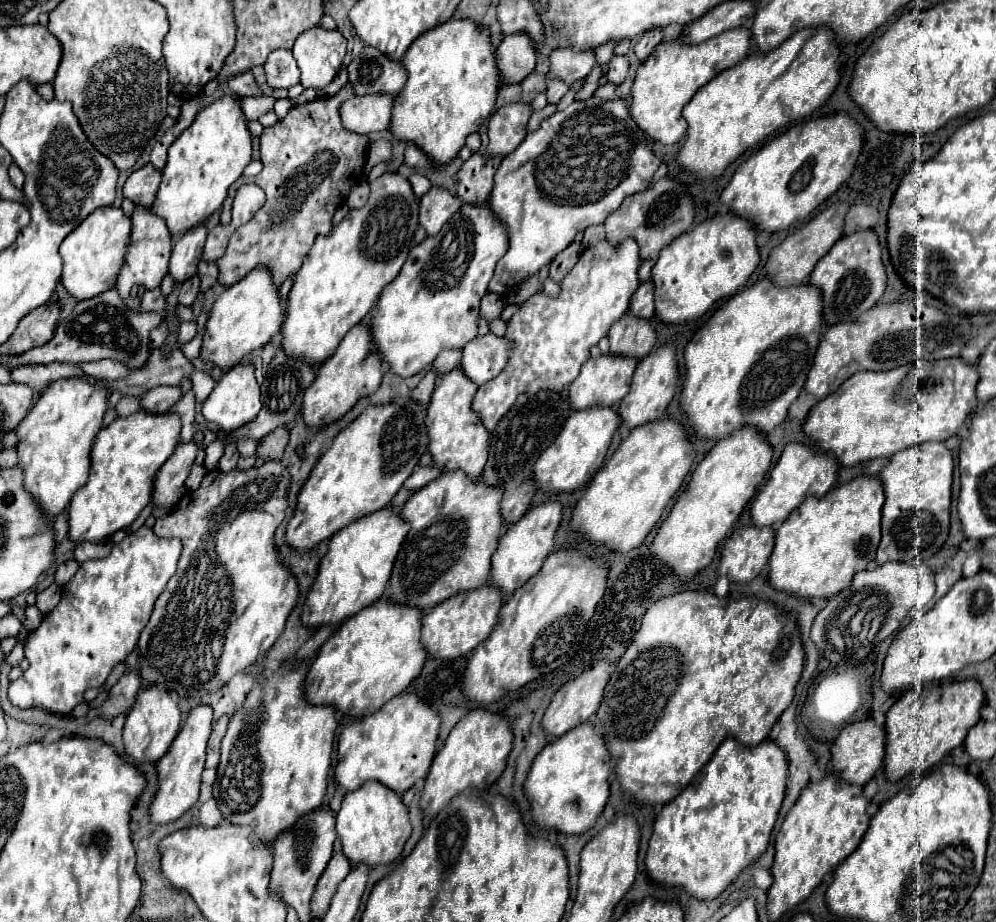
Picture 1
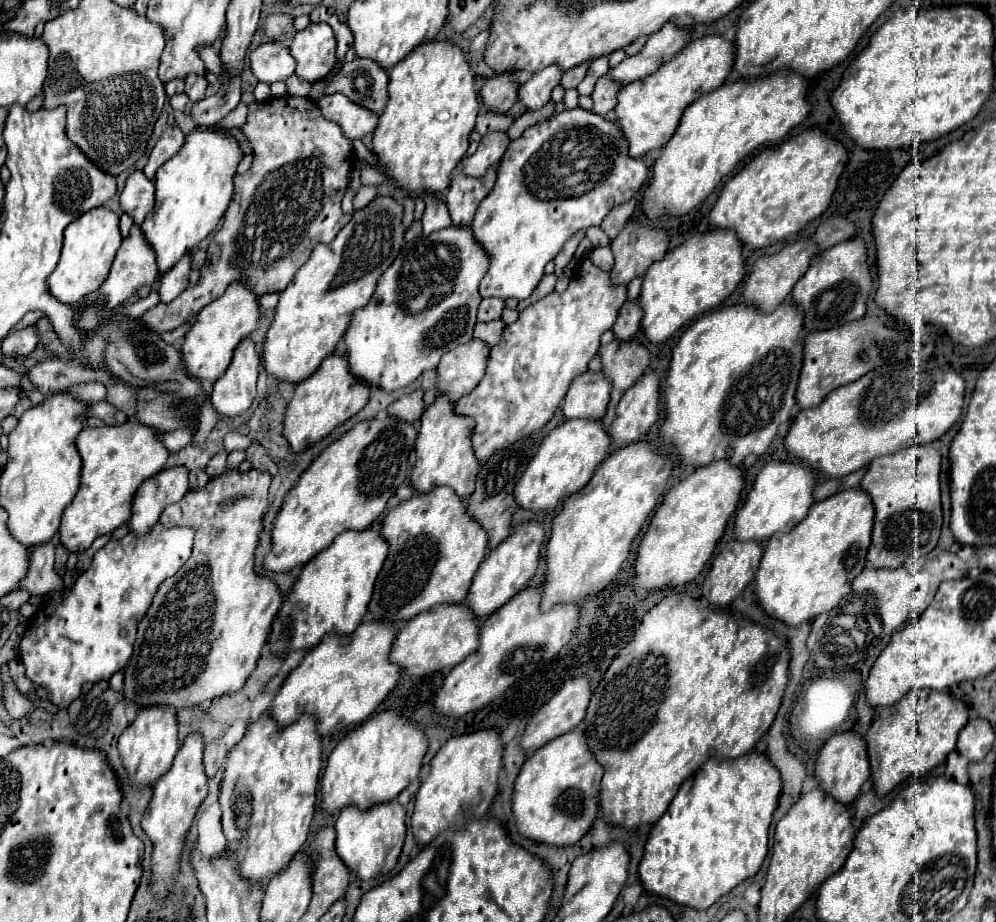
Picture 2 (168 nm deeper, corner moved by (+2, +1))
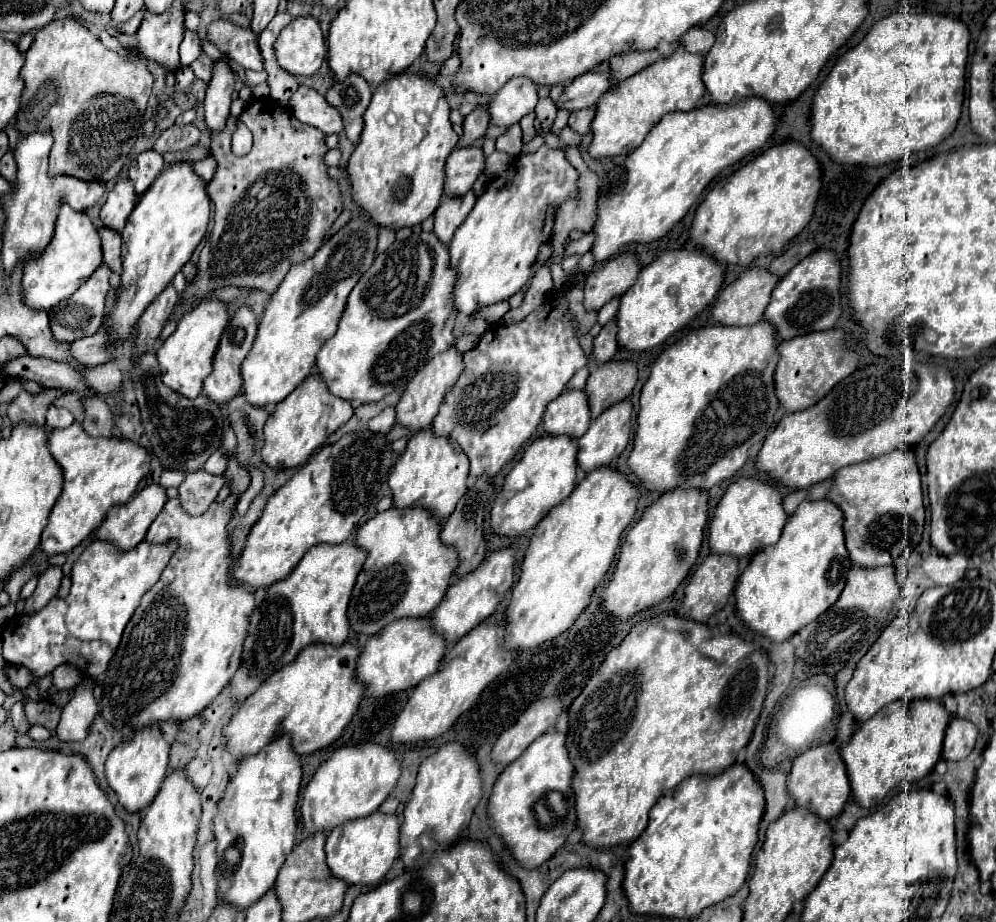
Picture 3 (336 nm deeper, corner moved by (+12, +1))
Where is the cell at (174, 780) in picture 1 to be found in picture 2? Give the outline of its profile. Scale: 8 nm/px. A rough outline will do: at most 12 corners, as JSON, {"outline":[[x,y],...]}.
{"outline":[[194,731],[152,785],[142,829],[164,899],[194,813],[208,793]]}

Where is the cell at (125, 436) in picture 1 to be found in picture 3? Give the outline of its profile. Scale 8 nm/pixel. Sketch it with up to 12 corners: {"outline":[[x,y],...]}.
{"outline":[[52,429],[64,471],[40,547],[72,551],[132,499],[150,457],[132,441]]}

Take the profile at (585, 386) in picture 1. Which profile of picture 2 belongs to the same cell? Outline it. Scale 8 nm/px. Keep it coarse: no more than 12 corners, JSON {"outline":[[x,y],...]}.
{"outline":[[584,371],[562,403],[566,419],[602,419],[612,383]]}

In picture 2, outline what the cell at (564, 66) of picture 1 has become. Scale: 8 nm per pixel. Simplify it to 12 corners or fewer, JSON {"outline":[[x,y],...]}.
{"outline":[[556,65],[534,73],[518,91],[526,109],[540,109],[564,71]]}

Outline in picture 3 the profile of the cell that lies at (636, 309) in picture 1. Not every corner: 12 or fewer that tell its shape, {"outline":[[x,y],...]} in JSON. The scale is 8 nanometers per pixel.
{"outline":[[610,321],[594,337],[592,359],[606,363],[614,357],[616,323]]}

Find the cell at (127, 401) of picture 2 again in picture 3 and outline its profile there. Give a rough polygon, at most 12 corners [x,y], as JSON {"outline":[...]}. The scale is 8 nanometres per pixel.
{"outline":[[62,395],[54,407],[66,407],[78,423],[84,419],[80,395]]}

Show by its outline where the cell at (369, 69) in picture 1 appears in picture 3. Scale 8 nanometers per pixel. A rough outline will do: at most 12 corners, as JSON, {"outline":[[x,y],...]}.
{"outline":[[360,75],[334,83],[326,101],[358,143],[372,87]]}

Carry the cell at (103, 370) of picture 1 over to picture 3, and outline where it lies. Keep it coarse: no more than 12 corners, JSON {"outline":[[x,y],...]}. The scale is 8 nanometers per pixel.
{"outline":[[48,133],[20,137],[4,197],[4,269],[52,239],[60,203],[84,211],[104,183],[48,177]]}

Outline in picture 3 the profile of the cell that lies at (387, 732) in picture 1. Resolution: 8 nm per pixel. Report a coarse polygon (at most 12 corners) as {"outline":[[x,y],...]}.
{"outline":[[348,745],[304,789],[306,837],[378,811],[400,759]]}

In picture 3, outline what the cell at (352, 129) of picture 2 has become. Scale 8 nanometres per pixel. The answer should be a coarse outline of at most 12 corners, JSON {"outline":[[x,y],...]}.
{"outline":[[300,85],[290,113],[322,133],[344,129],[340,113],[312,87]]}

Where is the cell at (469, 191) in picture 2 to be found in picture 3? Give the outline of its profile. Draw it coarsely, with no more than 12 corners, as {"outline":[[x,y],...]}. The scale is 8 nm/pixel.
{"outline":[[474,191],[446,197],[434,213],[434,235],[448,245],[476,203]]}

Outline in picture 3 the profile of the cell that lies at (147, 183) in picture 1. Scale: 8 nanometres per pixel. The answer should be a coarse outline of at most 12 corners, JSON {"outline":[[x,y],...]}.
{"outline":[[118,181],[100,211],[104,227],[122,231],[138,195]]}

